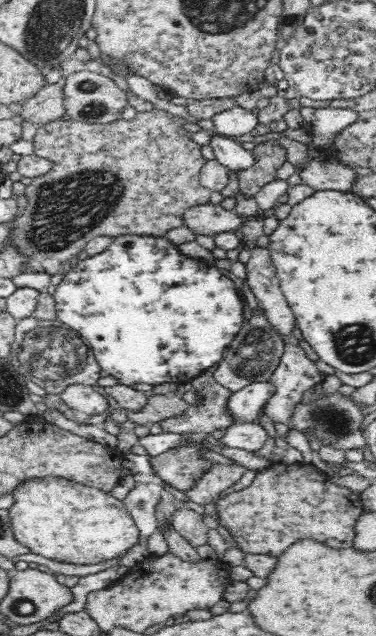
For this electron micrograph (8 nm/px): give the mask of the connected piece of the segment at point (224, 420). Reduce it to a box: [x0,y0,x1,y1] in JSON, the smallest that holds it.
[149,367,234,435]

